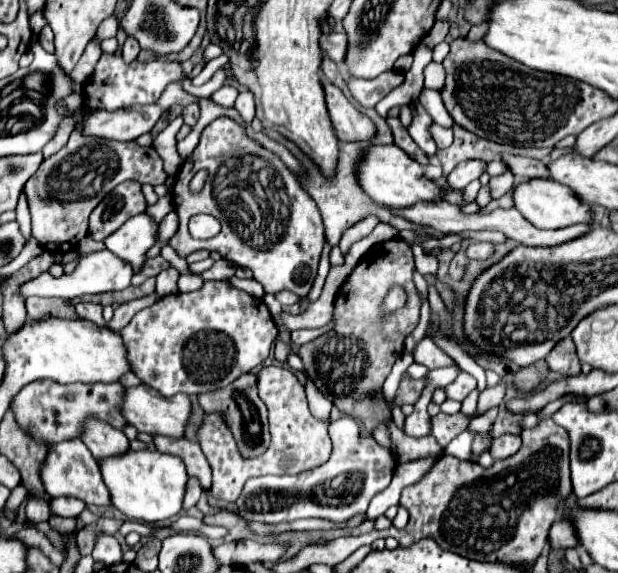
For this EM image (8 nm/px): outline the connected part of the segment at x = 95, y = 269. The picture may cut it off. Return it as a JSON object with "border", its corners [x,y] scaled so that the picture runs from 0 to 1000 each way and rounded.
{"border":[[[176,436],[163,440],[147,440],[147,443],[128,443],[125,440],[125,464],[115,478],[102,478],[95,485],[83,482],[79,475],[70,475],[66,482],[53,485],[34,503],[34,513],[44,517],[92,517],[92,520],[128,520],[139,513],[163,513],[168,510],[186,510],[186,506],[202,506],[212,499],[212,482],[215,468],[193,454],[186,443]]]}

